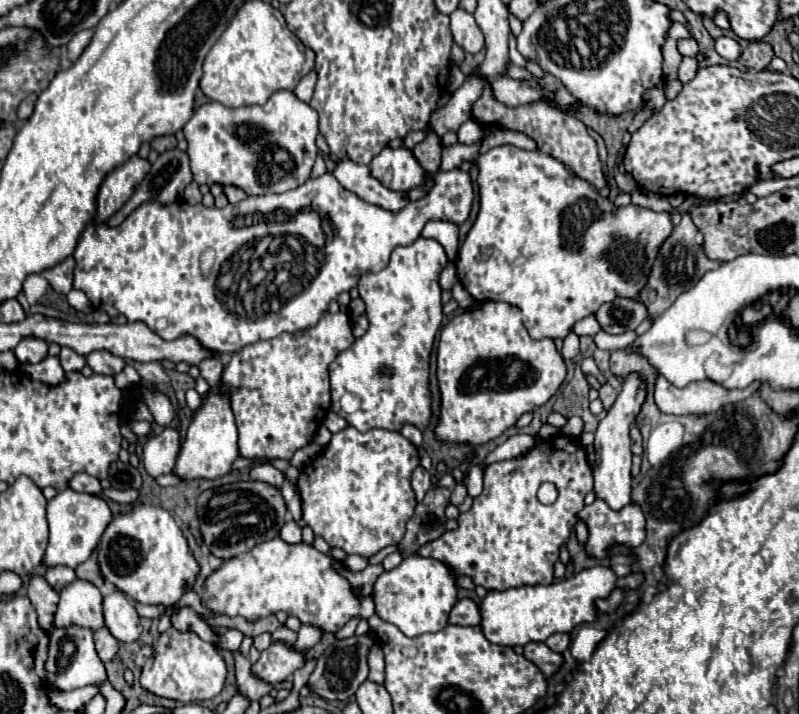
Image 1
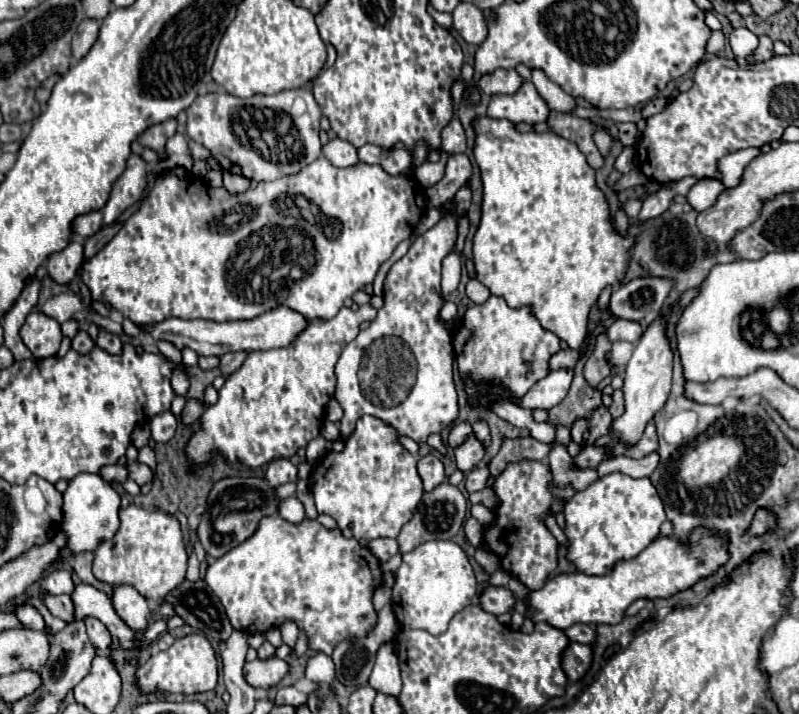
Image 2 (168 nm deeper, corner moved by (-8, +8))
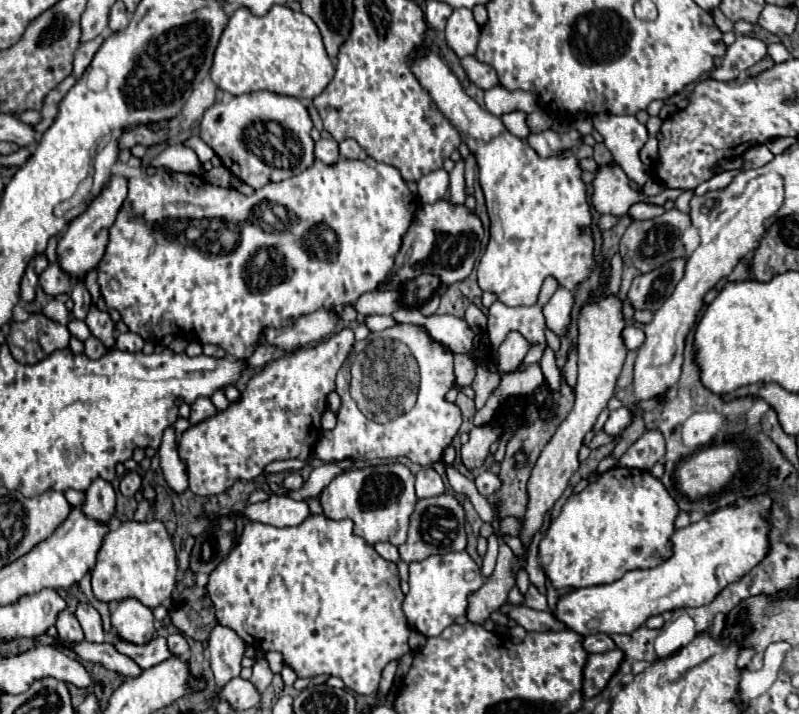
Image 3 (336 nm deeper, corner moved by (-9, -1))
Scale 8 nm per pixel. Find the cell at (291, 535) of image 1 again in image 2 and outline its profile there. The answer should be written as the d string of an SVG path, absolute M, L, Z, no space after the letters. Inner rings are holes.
M291 496L283 502L279 502L279 516L291 524L299 524L305 518L305 508L295 496Z

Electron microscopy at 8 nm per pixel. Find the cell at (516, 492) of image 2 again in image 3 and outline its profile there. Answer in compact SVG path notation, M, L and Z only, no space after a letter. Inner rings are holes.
M530 585L528 593L526 593L526 605L530 609L538 609L538 611L548 611L548 603L546 603L546 597L534 587Z

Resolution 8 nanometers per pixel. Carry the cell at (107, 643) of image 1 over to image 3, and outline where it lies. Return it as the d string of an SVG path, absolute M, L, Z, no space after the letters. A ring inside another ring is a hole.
M78 603L76 611L74 611L74 617L80 621L80 625L84 629L84 635L86 635L86 641L102 643L106 639L106 635L102 631L100 615L90 603Z

